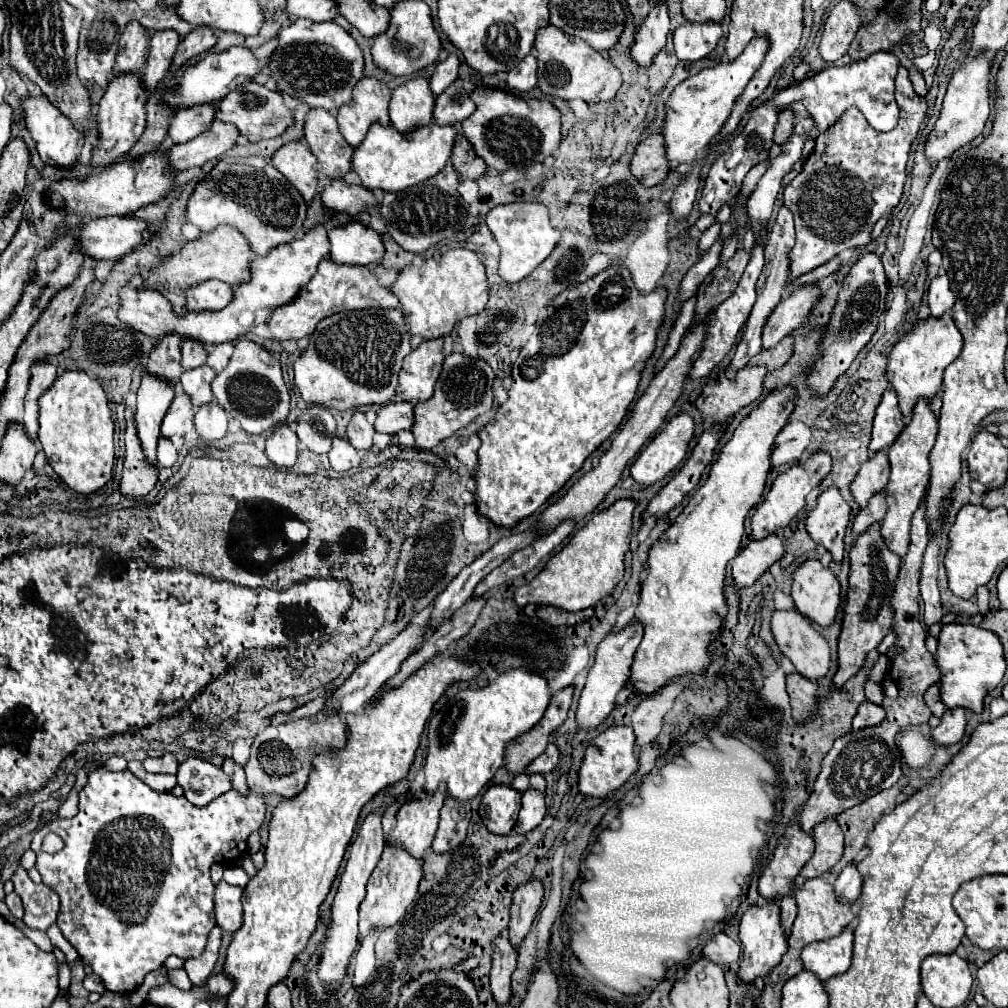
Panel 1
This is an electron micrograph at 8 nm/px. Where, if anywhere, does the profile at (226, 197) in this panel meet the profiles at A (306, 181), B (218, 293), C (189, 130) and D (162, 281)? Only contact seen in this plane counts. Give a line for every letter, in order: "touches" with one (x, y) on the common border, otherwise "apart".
A: touches (288, 181)
B: apart
C: apart
D: touches (238, 232)

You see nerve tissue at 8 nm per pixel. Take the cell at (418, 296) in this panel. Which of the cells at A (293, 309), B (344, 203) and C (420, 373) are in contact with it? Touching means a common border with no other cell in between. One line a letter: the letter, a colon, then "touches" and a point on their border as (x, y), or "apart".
A: touches (395, 296)
B: apart
C: touches (433, 338)

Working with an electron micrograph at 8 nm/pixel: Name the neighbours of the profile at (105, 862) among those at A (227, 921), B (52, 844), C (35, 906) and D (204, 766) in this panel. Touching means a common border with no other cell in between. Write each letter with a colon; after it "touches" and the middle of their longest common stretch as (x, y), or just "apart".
A: touches (213, 904)
B: touches (57, 850)
C: touches (58, 898)
D: touches (208, 803)

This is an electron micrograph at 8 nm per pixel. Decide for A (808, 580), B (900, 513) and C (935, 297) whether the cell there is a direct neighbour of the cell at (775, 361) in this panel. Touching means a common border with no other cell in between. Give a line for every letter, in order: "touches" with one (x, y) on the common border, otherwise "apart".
A: apart
B: apart
C: apart

